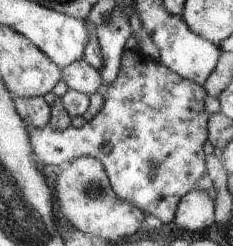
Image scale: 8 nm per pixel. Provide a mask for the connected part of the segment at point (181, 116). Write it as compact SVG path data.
M138 50L123 51L123 56L121 59L119 74L117 78L103 90L104 102L103 108L101 111L93 118L91 121L87 121L81 128L75 128L70 126L66 128L64 131L56 131L50 127L50 124L42 129L38 129L35 127L29 127L28 133L30 138L30 143L32 146L32 151L34 152L34 162L42 166L47 166L47 164L53 164L55 166L59 166L61 169L67 168L71 161L74 161L79 157L93 157L99 160L99 162L104 166L106 170L111 188L113 192L122 200L135 205L139 210L143 211L144 215L153 214L165 224L169 224L172 222L173 217L175 216L175 209L179 204L179 201L183 198L183 195L186 195L188 192L195 190L202 190L212 199L216 201L217 191L215 190L215 184L208 173L206 167L206 155L203 151L203 146L205 146L205 142L208 140L208 114L205 111L205 99L208 94L206 90L197 83L191 82L190 80L181 78L178 74L171 72L164 64L161 64L152 58L149 58L147 55L144 55L142 52Z

